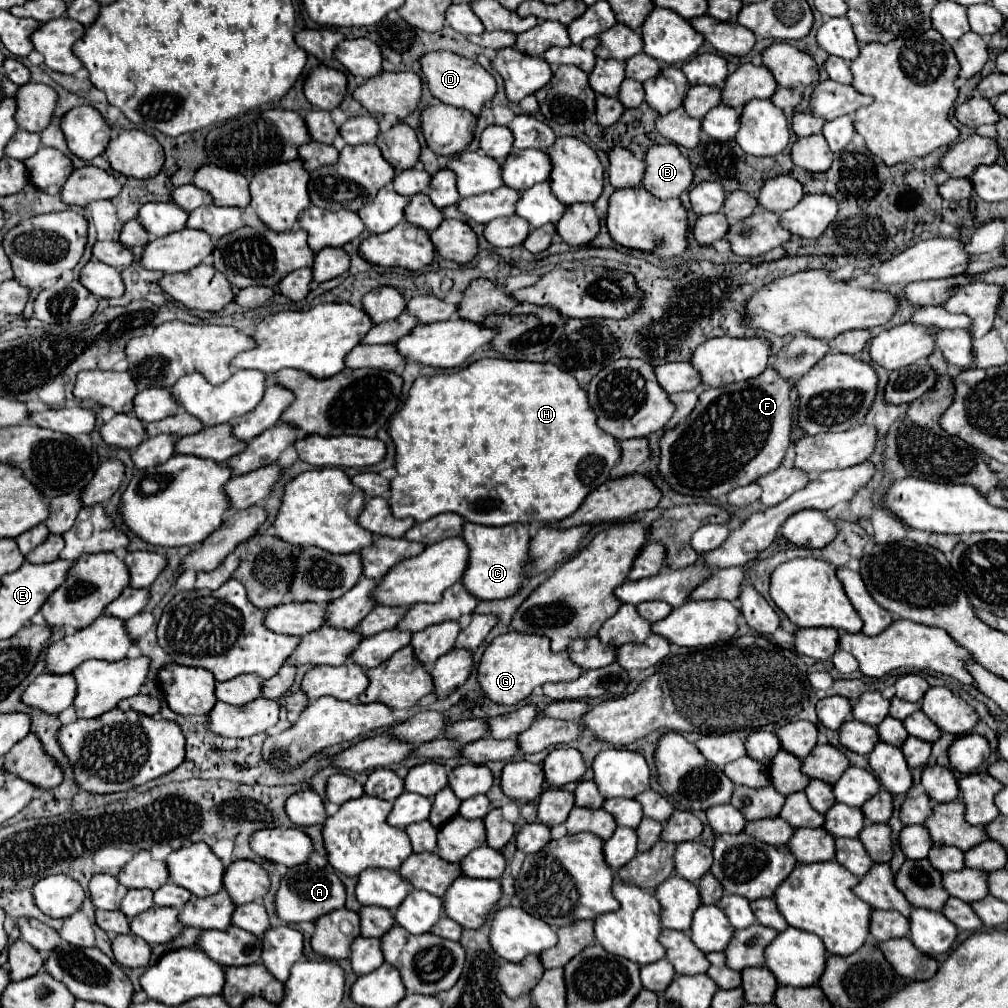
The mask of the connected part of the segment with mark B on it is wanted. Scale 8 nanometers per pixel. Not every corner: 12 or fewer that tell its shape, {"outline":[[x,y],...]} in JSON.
{"outline":[[673,143],[645,153],[643,189],[659,199],[691,187],[691,163]]}

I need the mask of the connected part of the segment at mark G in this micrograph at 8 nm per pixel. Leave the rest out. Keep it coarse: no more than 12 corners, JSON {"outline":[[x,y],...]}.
{"outline":[[509,631],[479,663],[495,703],[517,705],[533,687],[581,675],[547,637]]}

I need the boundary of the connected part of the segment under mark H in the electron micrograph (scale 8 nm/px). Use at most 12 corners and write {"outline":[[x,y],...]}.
{"outline":[[553,363],[415,379],[389,505],[561,521],[615,437]]}

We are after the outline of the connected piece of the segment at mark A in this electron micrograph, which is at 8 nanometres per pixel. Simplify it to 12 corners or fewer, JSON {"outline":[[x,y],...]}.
{"outline":[[331,867],[283,873],[275,911],[285,923],[315,921],[345,905]]}

